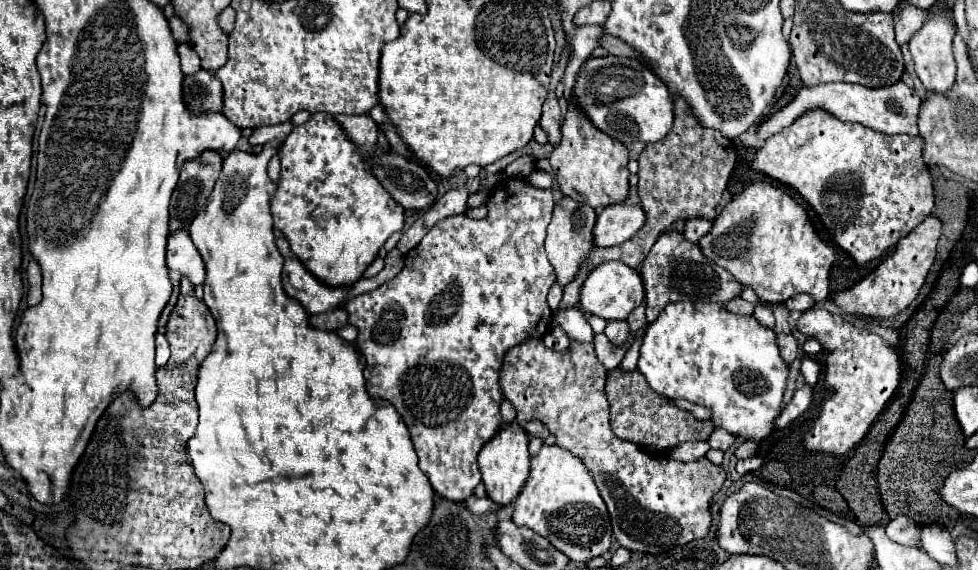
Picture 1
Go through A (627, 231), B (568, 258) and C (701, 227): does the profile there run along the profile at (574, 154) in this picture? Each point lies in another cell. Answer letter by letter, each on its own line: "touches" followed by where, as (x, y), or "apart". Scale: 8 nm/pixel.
A: touches (610, 204)
B: touches (581, 201)
C: apart

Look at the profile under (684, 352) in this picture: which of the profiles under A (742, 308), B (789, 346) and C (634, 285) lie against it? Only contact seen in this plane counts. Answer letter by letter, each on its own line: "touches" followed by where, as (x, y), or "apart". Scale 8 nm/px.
A: touches (736, 313)
B: touches (779, 352)
C: apart

